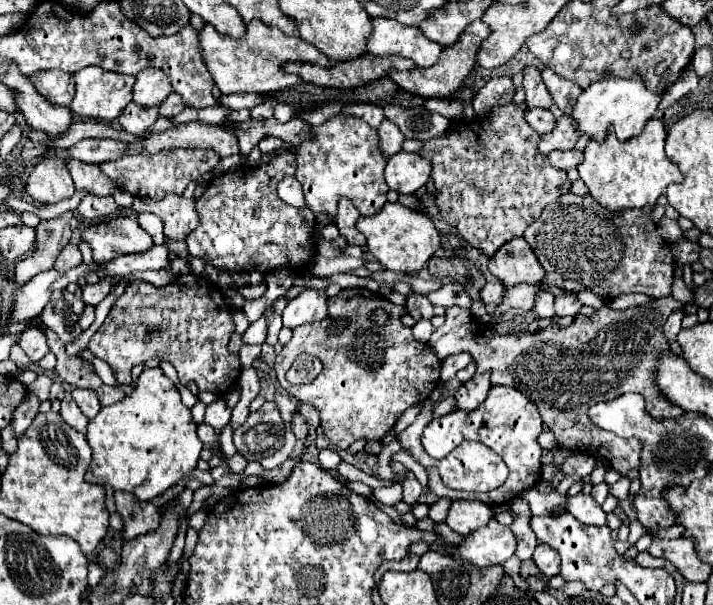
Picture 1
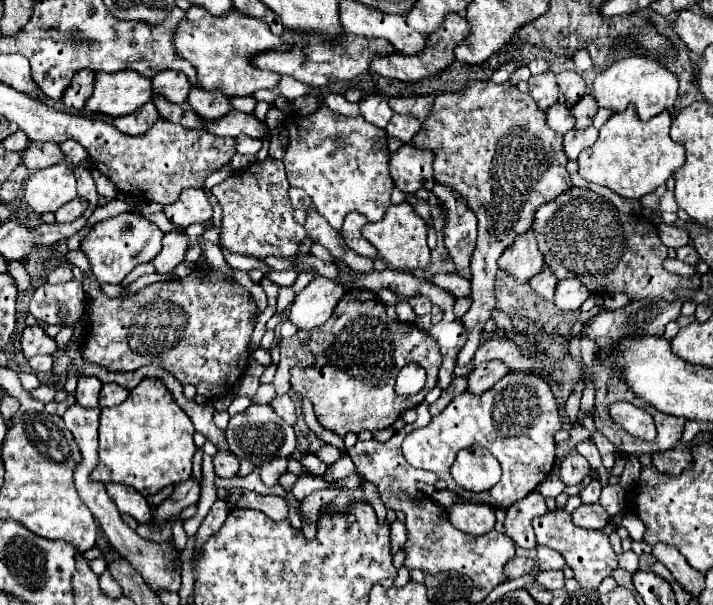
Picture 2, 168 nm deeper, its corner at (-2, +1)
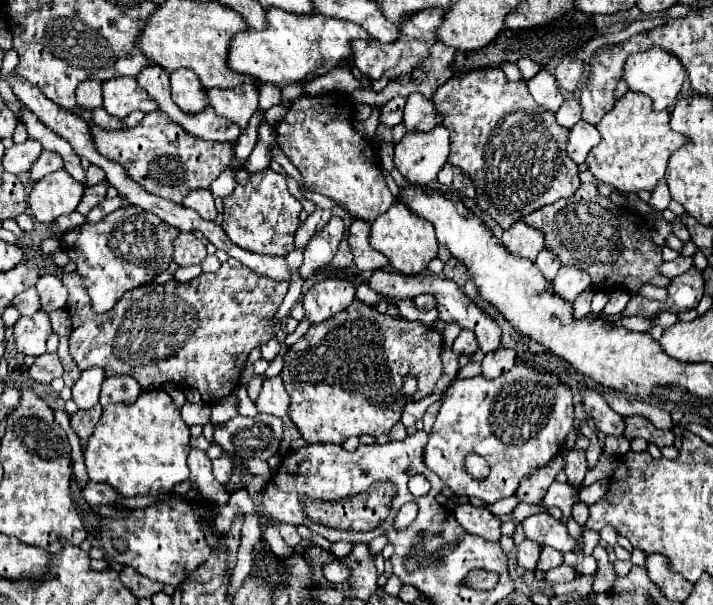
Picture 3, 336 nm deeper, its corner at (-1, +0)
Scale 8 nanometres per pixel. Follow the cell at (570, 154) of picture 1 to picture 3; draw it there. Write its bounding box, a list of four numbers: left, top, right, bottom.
[567,120,601,164]

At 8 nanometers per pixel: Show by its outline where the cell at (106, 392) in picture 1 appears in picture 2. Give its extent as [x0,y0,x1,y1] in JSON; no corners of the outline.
[100,383,128,407]

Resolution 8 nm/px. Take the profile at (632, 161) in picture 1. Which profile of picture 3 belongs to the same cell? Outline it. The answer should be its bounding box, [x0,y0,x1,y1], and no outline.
[585,92,689,192]

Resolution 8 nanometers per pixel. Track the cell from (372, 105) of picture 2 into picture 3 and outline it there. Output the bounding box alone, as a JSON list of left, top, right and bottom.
[381,96,405,126]

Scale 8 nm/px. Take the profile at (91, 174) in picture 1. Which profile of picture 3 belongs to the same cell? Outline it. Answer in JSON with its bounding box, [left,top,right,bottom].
[3,138,43,174]

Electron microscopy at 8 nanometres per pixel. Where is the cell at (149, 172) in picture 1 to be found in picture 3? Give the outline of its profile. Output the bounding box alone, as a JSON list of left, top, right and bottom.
[89,110,235,204]

